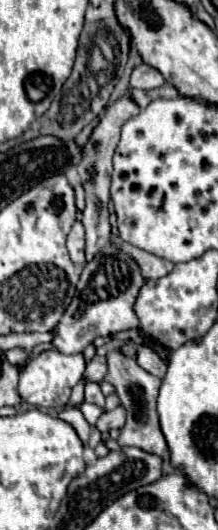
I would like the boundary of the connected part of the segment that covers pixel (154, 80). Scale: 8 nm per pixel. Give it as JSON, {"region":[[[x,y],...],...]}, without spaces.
{"region":[[[139,64],[133,68],[131,72],[131,80],[129,80],[131,88],[141,88],[141,90],[151,90],[151,88],[159,88],[165,84],[165,78],[151,66],[147,64]]]}

